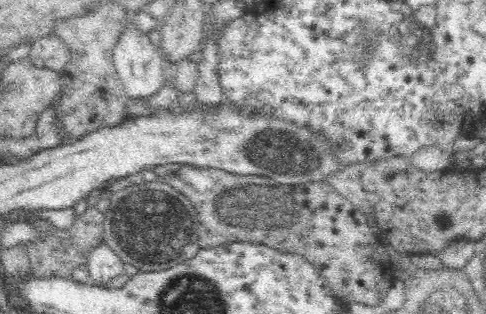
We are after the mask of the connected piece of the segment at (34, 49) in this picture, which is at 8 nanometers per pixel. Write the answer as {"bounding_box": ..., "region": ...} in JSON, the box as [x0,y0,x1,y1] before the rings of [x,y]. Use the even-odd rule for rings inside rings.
{"bounding_box":[28,34,70,72],"region":[[[50,34],[36,42],[31,42],[28,58],[37,69],[46,68],[60,72],[65,68],[66,62],[70,60],[70,52],[58,36]]]}

